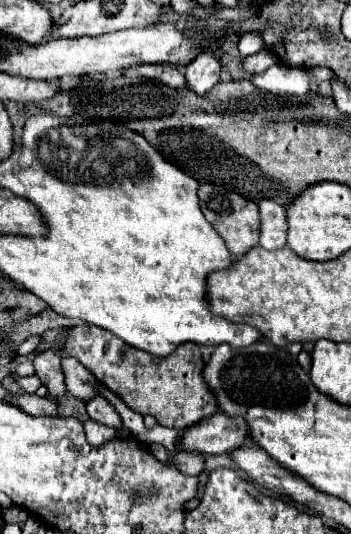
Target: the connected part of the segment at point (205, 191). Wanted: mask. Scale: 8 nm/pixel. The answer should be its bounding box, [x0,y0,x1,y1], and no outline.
[199,184,261,258]

